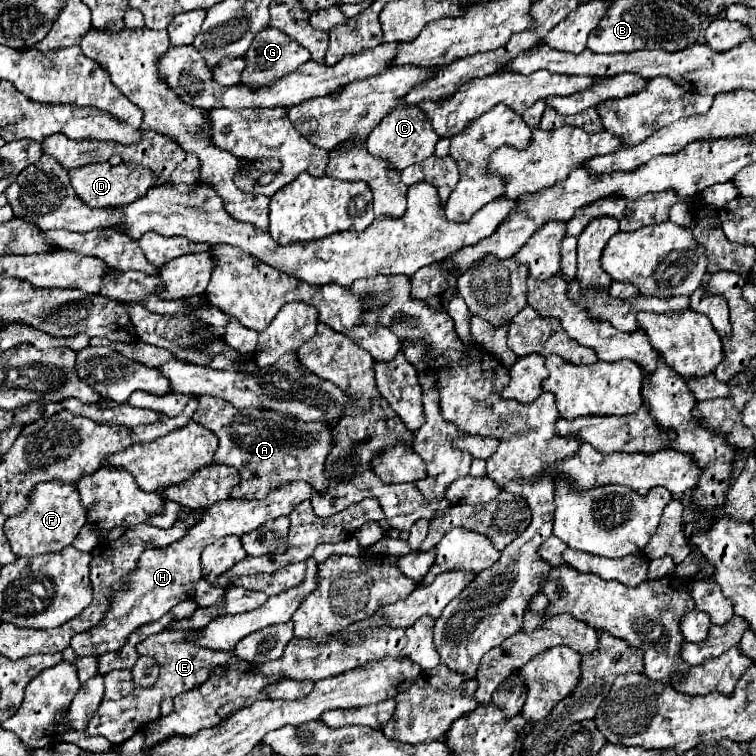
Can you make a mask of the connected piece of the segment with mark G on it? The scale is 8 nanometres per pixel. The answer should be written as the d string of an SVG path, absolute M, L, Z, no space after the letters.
M266 28L246 52L242 84L268 86L310 60L310 52L276 28Z

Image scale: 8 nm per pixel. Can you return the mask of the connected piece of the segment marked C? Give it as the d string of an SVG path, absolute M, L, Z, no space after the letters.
M404 100L398 102L384 118L382 122L370 132L368 136L368 152L372 156L378 156L386 162L390 162L392 168L404 170L416 162L422 162L424 158L434 154L434 146L438 142L438 134L432 130L428 118L420 112L418 106L404 106Z

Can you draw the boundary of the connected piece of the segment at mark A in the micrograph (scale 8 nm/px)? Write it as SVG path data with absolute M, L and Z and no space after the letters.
M200 396L200 406L192 420L214 432L218 438L218 450L212 462L232 466L240 472L240 482L232 488L228 498L260 500L268 492L294 480L308 482L320 494L328 490L324 462L328 450L332 450L332 432L320 432L330 430L328 422L300 422L290 414L276 414L272 410L240 410L214 396Z

